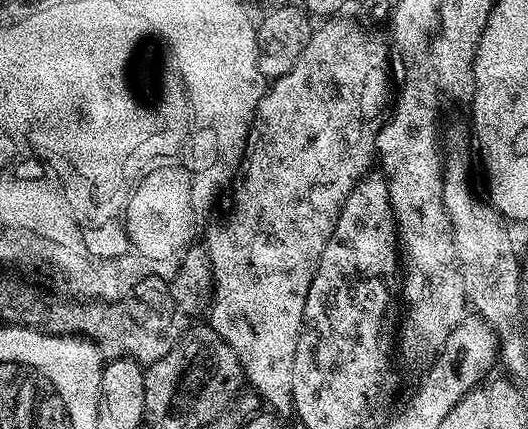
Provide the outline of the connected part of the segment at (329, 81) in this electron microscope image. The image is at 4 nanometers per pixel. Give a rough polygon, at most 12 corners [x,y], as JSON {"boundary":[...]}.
{"boundary":[[314,30],[208,232],[208,326],[277,413],[377,159],[387,39]]}

